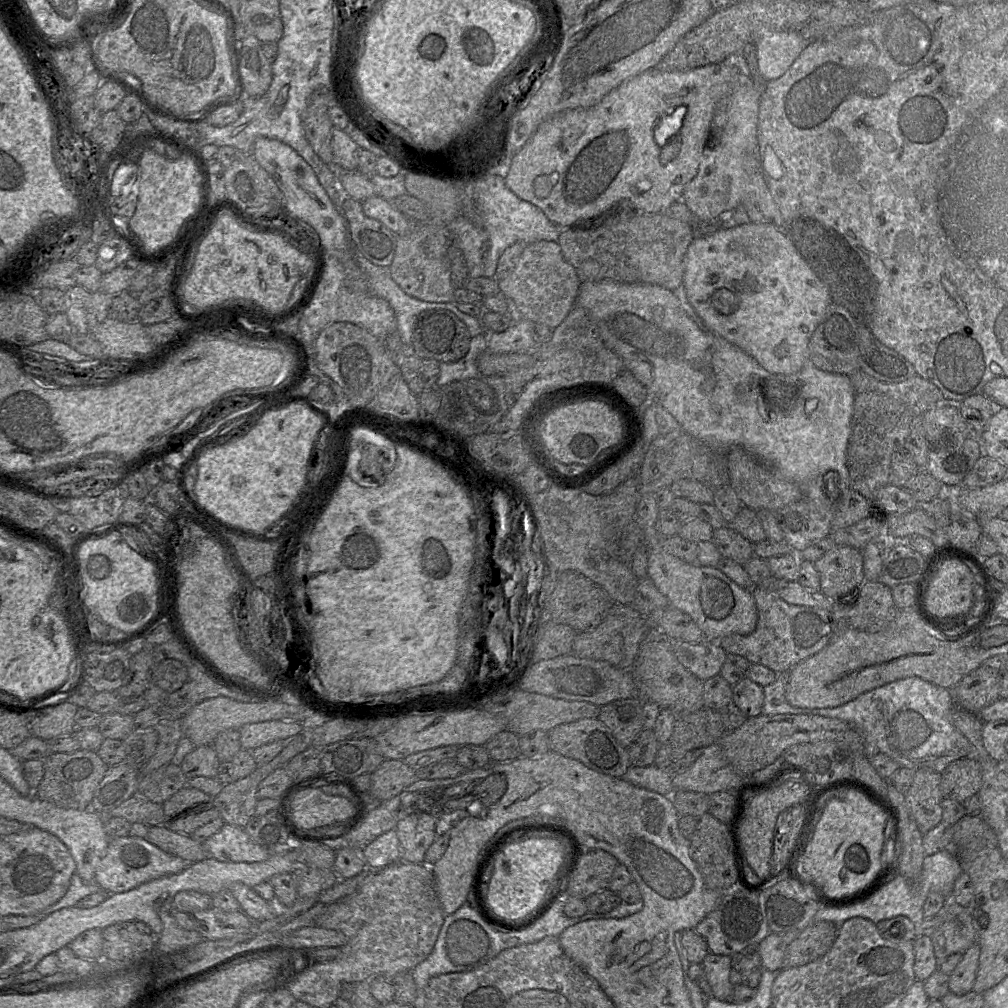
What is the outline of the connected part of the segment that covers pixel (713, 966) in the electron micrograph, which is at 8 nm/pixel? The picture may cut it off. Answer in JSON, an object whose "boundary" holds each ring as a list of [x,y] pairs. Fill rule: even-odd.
{"boundary":[[[711,952],[702,961],[704,975],[712,989],[712,997],[721,1001],[732,1001],[734,987],[729,981],[731,963],[731,956]]]}

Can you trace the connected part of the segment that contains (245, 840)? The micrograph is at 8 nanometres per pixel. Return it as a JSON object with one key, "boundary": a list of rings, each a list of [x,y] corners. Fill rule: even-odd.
{"boundary":[[[226,823],[218,832],[207,838],[203,846],[206,857],[221,862],[261,862],[271,855],[257,845],[244,828]]]}

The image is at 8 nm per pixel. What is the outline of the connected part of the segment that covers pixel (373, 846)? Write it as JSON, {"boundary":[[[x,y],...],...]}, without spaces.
{"boundary":[[[395,829],[378,836],[362,848],[369,871],[377,871],[400,859],[400,842]]]}

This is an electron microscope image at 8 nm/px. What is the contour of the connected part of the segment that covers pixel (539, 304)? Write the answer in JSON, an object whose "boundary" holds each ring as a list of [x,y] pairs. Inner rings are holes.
{"boundary":[[[538,241],[523,249],[516,265],[505,277],[498,280],[499,291],[511,299],[521,319],[556,328],[575,305],[580,280],[574,267],[562,255],[556,241]]]}

